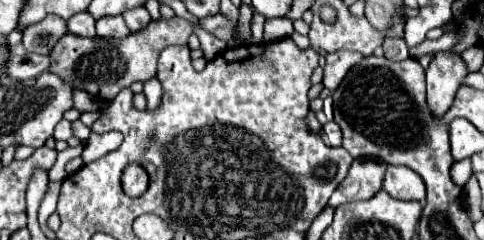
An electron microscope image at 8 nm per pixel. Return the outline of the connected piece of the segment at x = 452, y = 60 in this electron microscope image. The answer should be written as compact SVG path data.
M436 52L426 76L426 102L434 118L442 118L448 112L466 74L466 64L458 54Z

